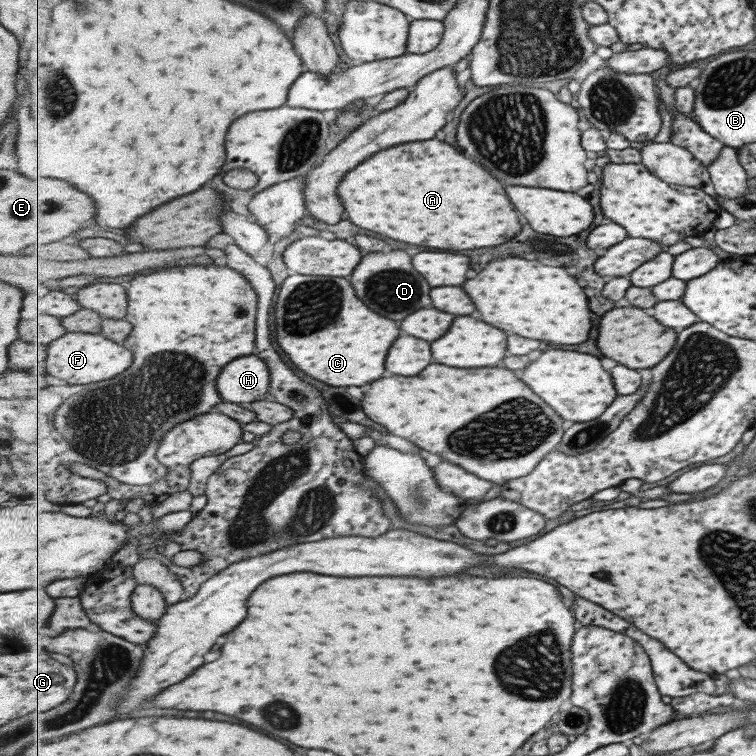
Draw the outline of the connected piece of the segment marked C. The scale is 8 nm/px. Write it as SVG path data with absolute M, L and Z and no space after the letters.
M294 273L285 279L275 304L277 342L303 372L331 386L365 386L383 378L385 360L393 342L401 336L401 324L371 310L353 288L349 278Z

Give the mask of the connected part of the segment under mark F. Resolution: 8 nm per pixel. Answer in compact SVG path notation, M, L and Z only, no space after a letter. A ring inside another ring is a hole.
M69 332L67 336L55 340L49 346L47 370L53 374L53 380L60 382L55 376L63 378L65 384L93 384L101 380L109 380L125 372L133 364L133 352L125 346L101 336L87 332Z

